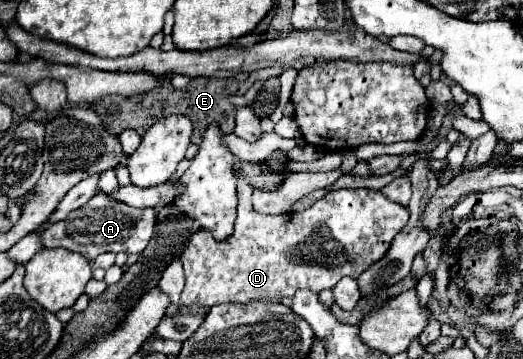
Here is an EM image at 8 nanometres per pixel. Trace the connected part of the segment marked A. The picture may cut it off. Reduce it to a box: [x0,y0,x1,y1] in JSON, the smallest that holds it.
[41,198,157,260]

